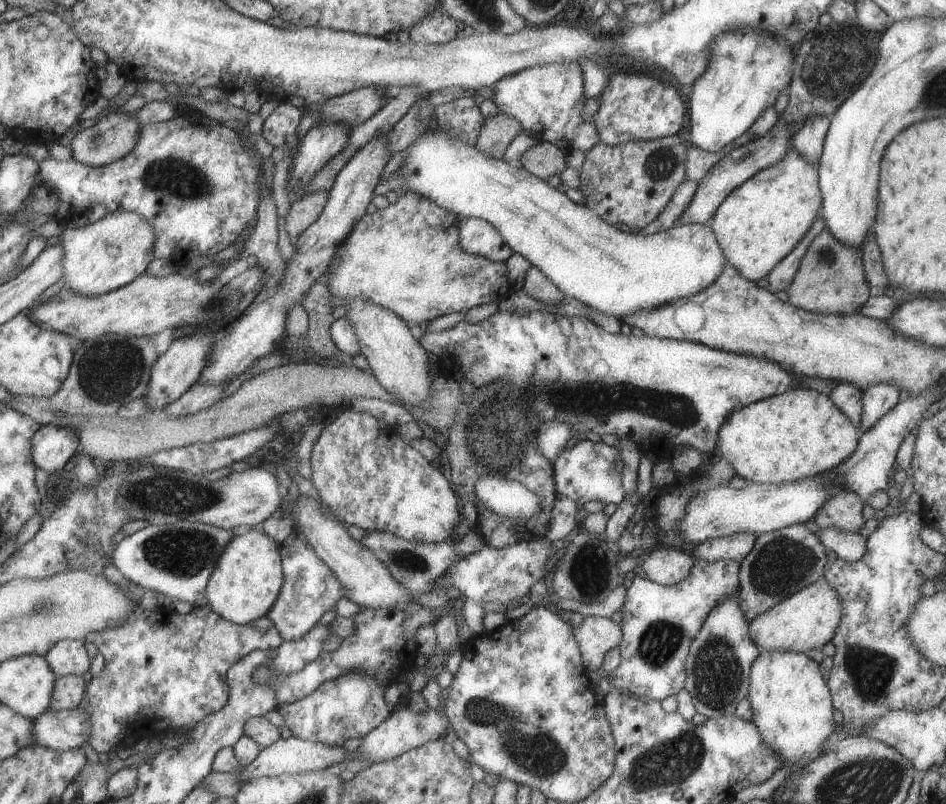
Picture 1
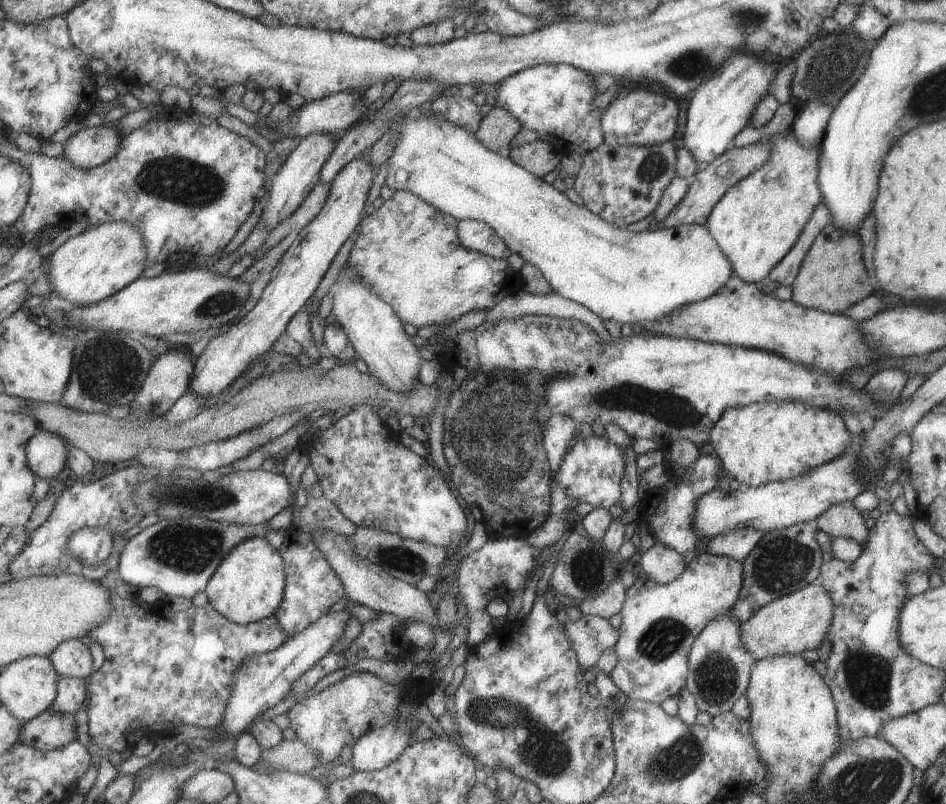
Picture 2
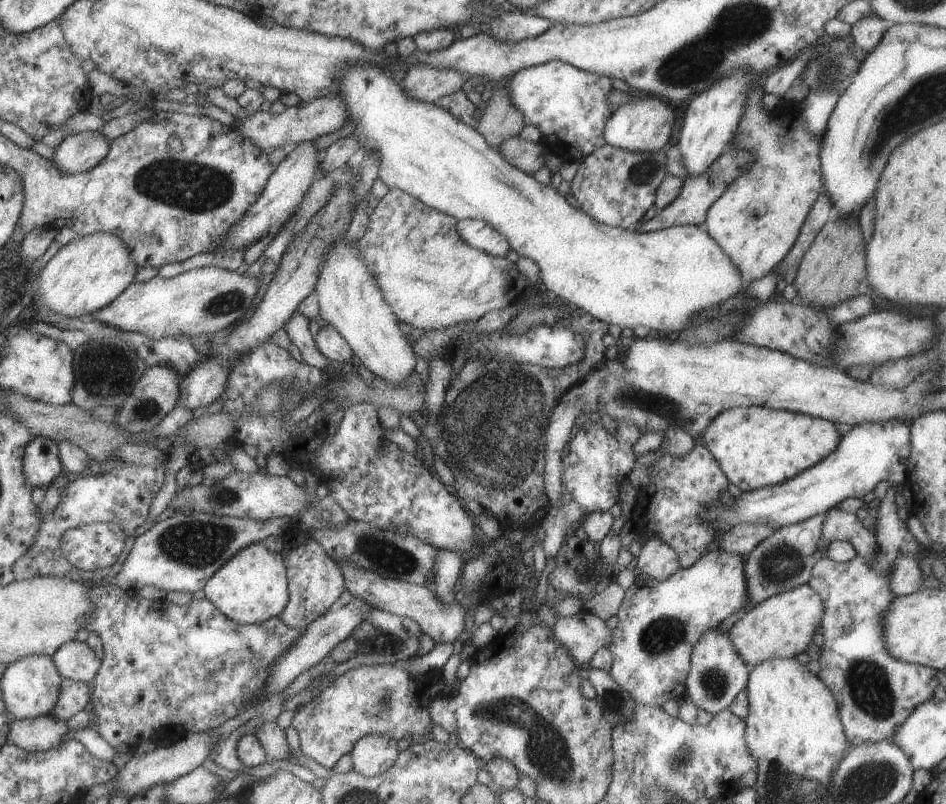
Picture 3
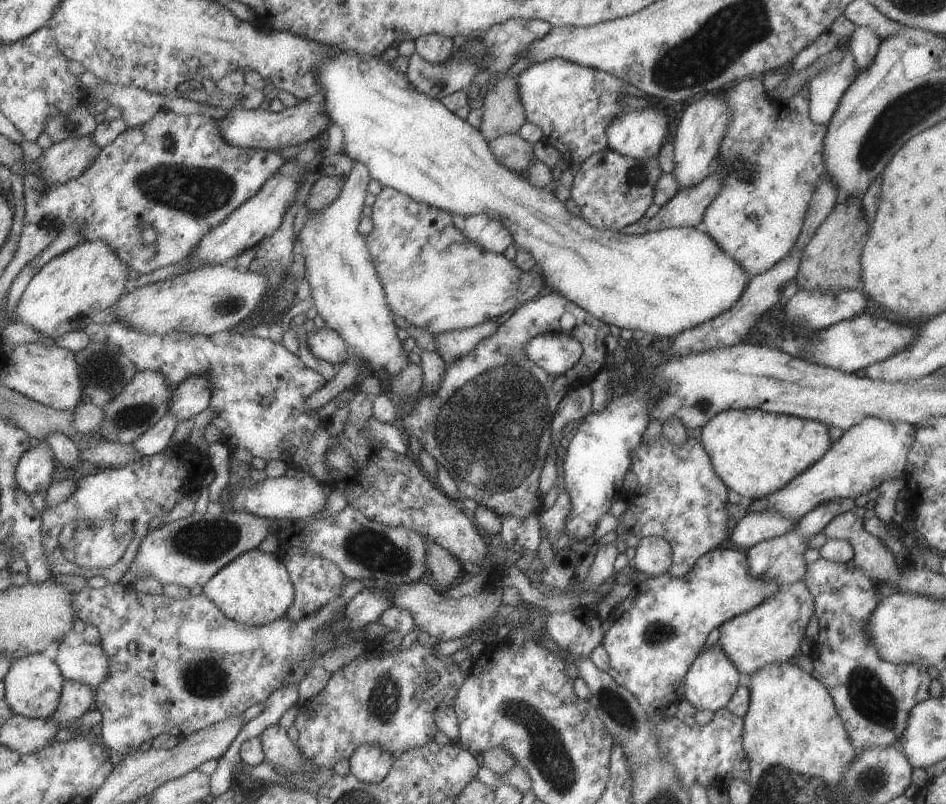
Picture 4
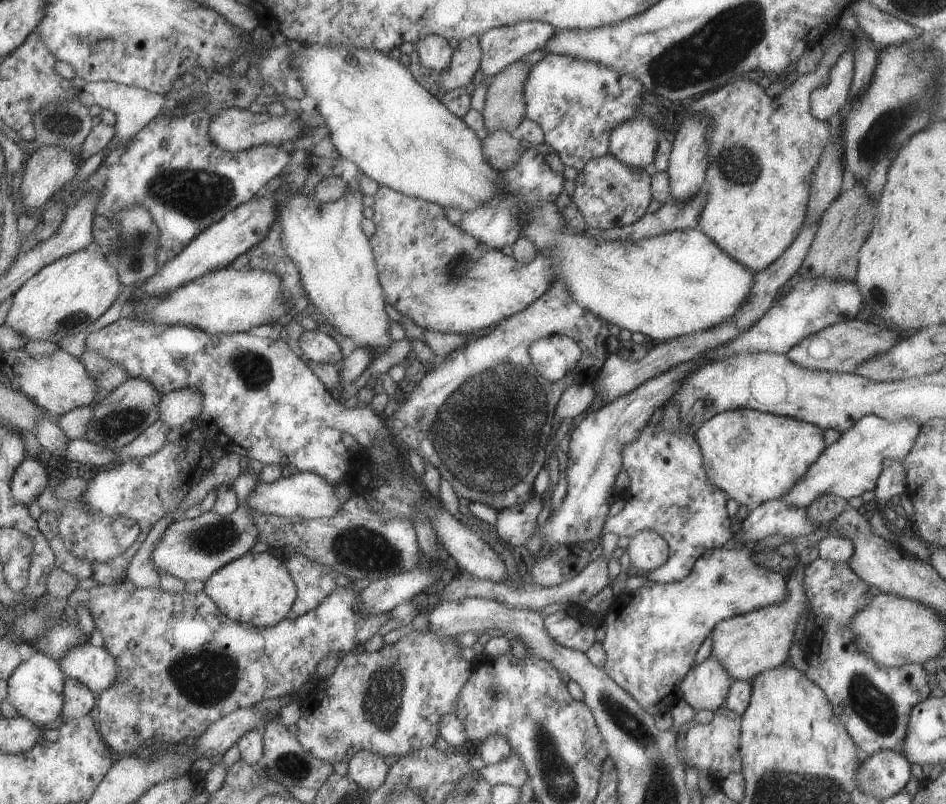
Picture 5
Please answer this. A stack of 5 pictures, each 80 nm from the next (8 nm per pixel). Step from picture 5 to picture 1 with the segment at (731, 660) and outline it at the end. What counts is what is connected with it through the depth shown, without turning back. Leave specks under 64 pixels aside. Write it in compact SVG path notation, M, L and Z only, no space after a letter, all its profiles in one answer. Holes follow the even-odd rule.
M821 576L813 584L788 596L769 610L758 614L748 624L750 639L761 651L782 650L806 653L832 642L842 617L842 606L835 590Z

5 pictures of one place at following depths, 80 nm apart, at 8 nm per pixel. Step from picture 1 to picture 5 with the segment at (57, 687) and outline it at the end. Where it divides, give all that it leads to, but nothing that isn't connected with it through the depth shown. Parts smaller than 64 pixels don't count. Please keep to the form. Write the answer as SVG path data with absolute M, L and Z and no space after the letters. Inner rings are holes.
M66 678L63 685L63 706L61 715L79 718L94 711L96 695L75 678Z

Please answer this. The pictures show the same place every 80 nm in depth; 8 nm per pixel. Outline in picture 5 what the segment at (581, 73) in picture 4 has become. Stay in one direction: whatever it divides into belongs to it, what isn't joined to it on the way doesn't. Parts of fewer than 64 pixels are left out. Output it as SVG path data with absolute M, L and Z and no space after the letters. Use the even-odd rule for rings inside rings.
M545 55L530 66L526 85L527 110L524 116L542 128L544 143L552 148L565 166L580 171L584 162L608 153L609 131L624 120L639 115L638 105L645 100L645 95L644 87L637 79L612 68L569 55Z

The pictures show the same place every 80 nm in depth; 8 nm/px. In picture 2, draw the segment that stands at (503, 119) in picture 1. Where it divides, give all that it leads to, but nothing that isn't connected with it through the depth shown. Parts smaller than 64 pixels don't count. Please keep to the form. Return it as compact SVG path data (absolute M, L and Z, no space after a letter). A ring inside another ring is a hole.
M493 106L481 119L473 135L490 151L501 153L521 127L521 123L509 111Z

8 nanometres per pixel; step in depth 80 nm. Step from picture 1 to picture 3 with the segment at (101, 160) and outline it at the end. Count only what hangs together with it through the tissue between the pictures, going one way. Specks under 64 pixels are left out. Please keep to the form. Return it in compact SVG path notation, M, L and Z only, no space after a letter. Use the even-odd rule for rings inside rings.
M101 131L73 133L54 148L51 160L62 173L79 174L101 162L110 142Z

